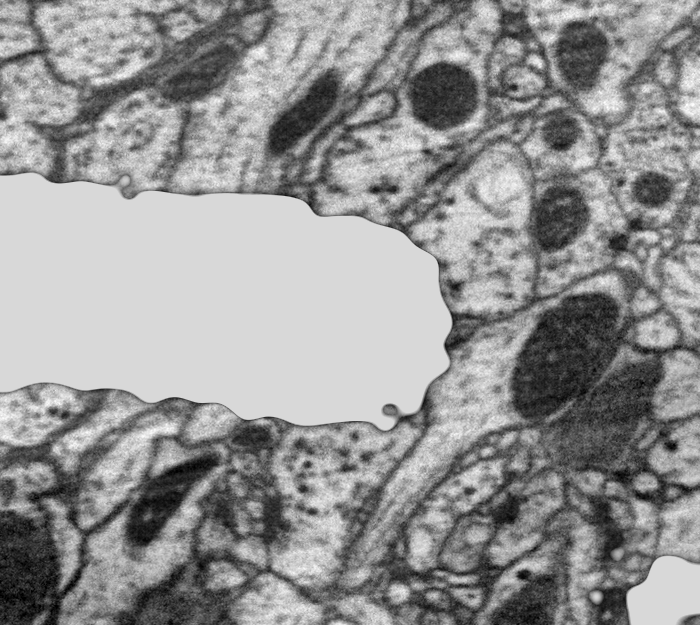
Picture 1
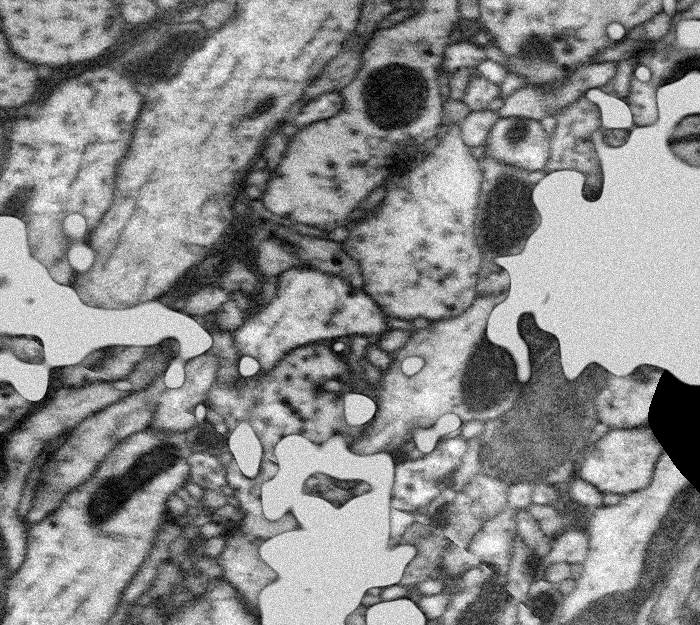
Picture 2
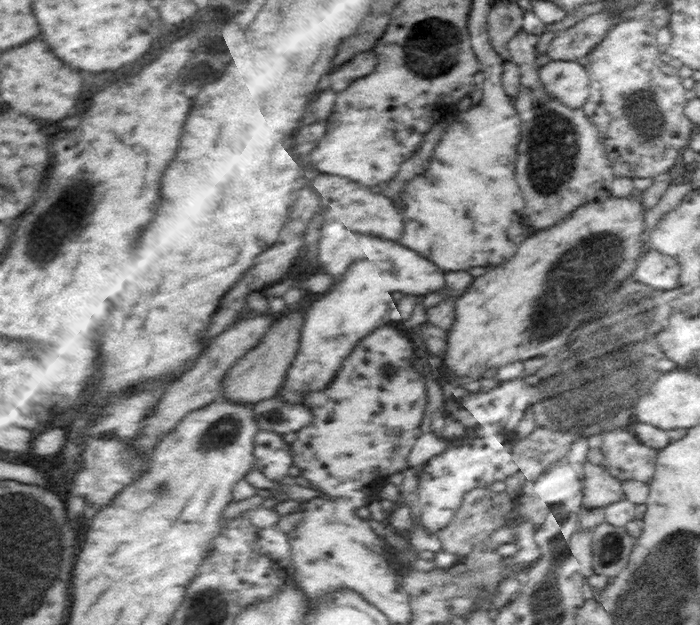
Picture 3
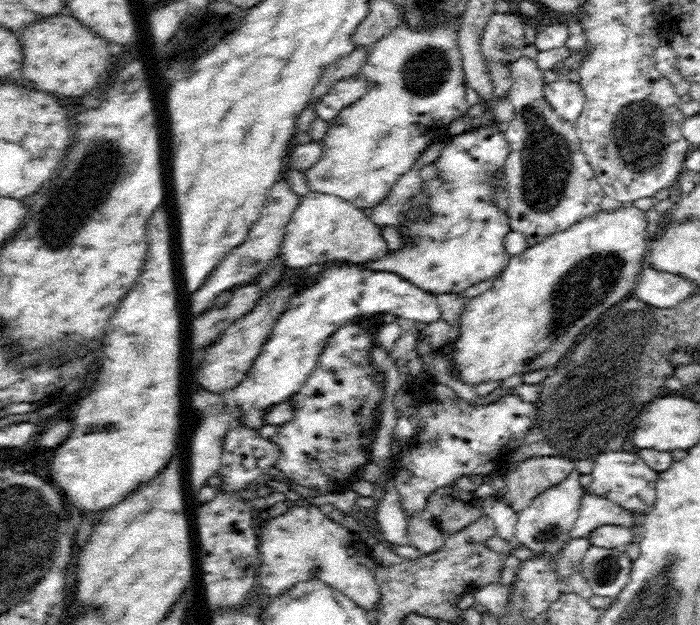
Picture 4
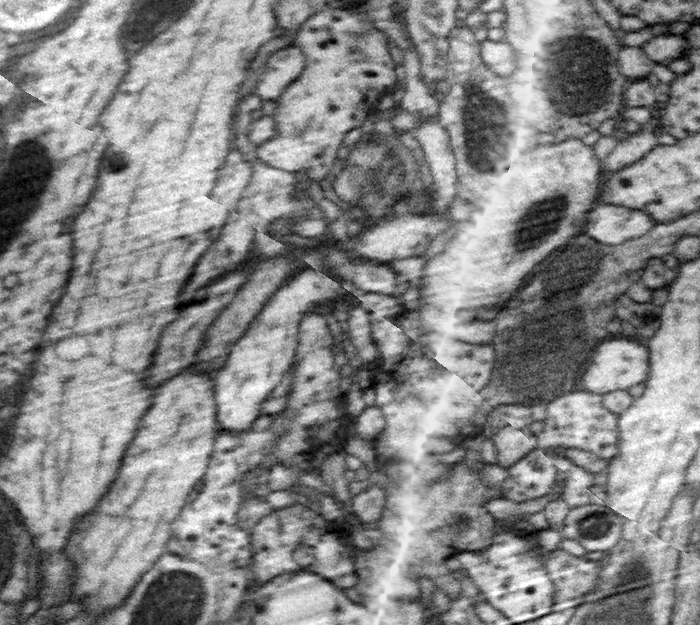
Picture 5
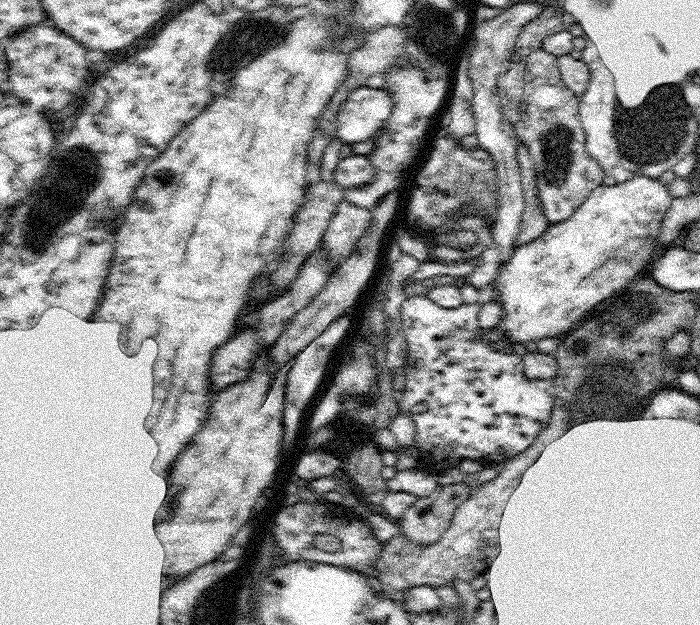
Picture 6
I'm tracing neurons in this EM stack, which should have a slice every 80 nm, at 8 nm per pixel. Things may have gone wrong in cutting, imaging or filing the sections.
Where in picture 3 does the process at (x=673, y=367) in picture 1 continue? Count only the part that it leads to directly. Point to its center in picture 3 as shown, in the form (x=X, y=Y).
(x=685, y=336)

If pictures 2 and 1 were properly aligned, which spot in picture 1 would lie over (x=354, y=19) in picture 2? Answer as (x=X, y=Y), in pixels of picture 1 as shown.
(x=400, y=22)

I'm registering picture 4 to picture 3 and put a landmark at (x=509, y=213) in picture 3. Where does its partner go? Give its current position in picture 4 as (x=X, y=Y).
(x=499, y=234)

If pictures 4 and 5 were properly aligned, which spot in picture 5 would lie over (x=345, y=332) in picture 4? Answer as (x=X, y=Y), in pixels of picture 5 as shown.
(x=318, y=320)

